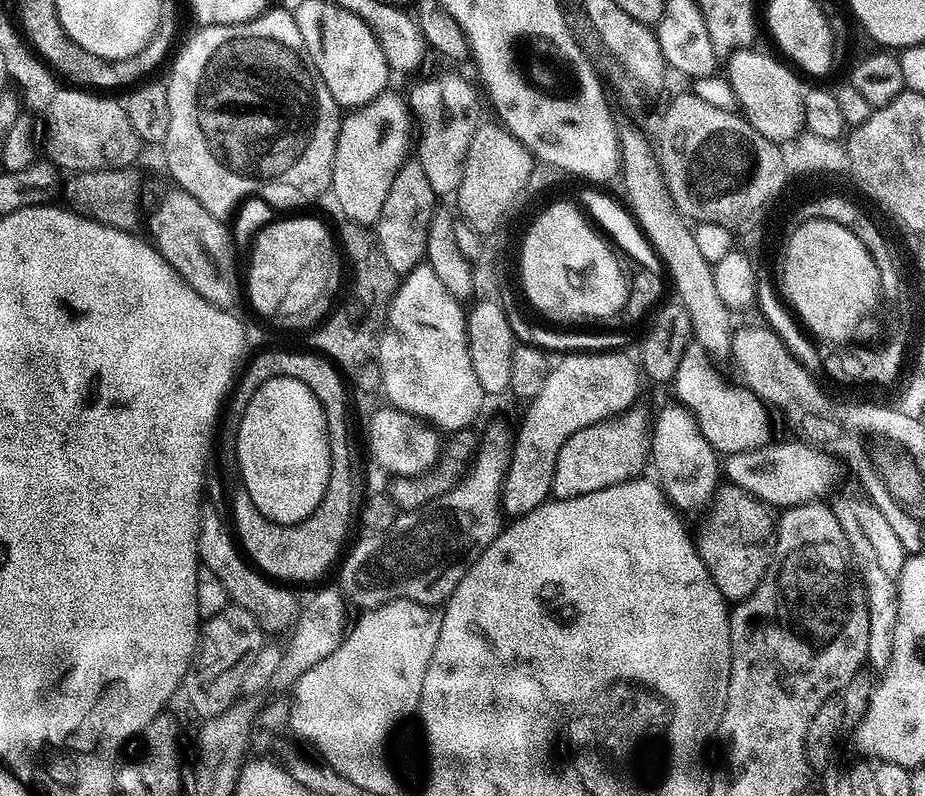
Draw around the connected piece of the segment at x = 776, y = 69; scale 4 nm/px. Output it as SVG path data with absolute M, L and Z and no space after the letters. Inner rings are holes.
M755 47L744 48L741 52L733 52L727 57L726 78L734 90L739 111L744 119L750 126L754 126L754 130L758 130L758 134L762 134L762 138L780 146L805 131L804 98L798 92L796 96L793 69L787 63L779 64L770 53L756 51ZM764 76L768 77L764 80ZM772 76L776 76L776 80Z

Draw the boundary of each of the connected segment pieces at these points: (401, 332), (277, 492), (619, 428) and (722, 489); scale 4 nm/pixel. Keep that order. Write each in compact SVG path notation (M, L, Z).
M427 262L418 265L414 271L407 273L407 275L399 281L396 295L392 297L389 303L386 323L383 325L378 341L378 361L381 368L382 392L384 396L388 395L387 403L391 405L391 407L400 408L403 412L408 412L411 416L420 417L421 420L435 426L437 429L443 430L443 428L445 428L449 434L455 434L472 426L472 423L476 420L476 415L480 412L480 407L486 403L482 386L478 386L478 374L474 374L474 362L470 362L465 309L462 307L461 301L455 300L450 294L450 290L446 290L446 286L442 286L442 282L438 282L438 274L434 274L434 270Z
M272 377L254 391L249 405L240 416L237 434L235 467L240 470L243 491L250 494L250 502L269 520L279 524L297 524L322 502L326 482L330 478L330 442L326 414L314 398L310 386L294 377Z
M633 406L627 412L603 420L589 428L578 430L558 450L558 462L554 466L551 495L558 500L569 500L594 490L606 490L615 484L635 480L649 463L650 416Z
M727 482L719 485L707 505L704 521L694 532L694 539L710 578L714 578L714 586L718 586L725 600L742 601L762 582L778 523L772 512L773 509L763 500Z

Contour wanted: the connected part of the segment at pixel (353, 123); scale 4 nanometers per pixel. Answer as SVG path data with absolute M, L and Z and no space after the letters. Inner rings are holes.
M385 90L375 96L369 104L351 109L340 121L340 133L336 139L336 153L332 163L332 187L330 191L336 195L345 220L353 220L365 226L375 225L382 214L382 202L386 202L386 194L390 194L390 186L394 186L394 174L409 159L410 145L414 140L414 116L405 97L395 96L392 90Z

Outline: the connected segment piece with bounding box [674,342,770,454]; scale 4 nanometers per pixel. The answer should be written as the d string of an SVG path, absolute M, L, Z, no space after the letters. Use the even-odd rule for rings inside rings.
M695 342L689 343L688 347L686 348L685 352L681 356L681 361L678 362L676 375L674 379L674 386L676 386L676 394L675 396L679 403L685 405L689 412L692 412L693 415L696 417L697 426L700 428L702 434L705 435L707 442L710 442L710 446L712 446L716 451L720 454L731 454L734 452L745 452L746 450L754 450L755 448L762 447L763 444L769 443L770 436L768 436L768 412L769 409L766 407L763 400L760 397L755 396L747 386L743 383L735 382L736 384L731 384L730 381L724 380L724 376L722 373L719 372L718 369L715 368L713 357L710 356L704 348Z

